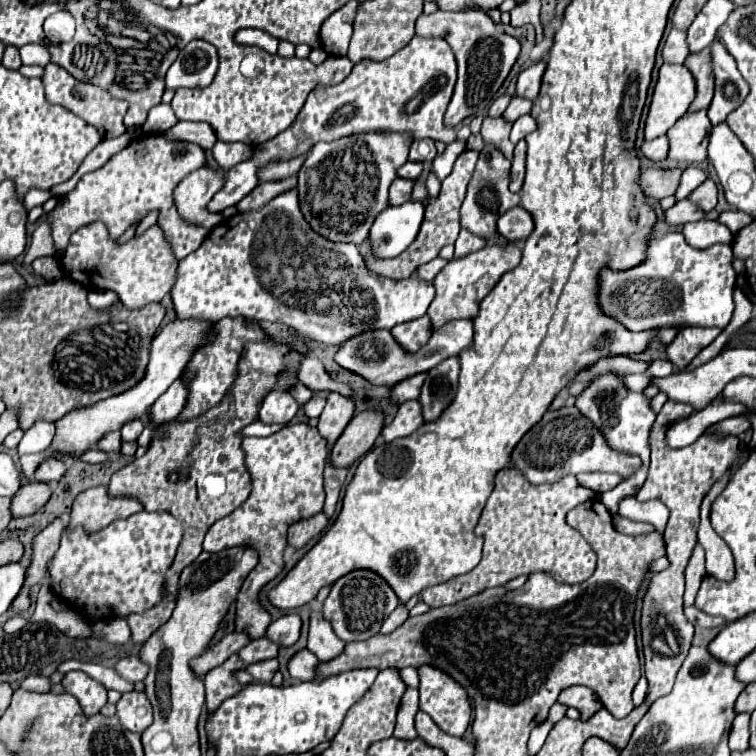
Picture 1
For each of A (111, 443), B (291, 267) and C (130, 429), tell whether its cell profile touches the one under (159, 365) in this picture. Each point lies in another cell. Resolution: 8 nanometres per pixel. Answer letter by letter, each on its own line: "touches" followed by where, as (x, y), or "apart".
A: touches (106, 434)
B: touches (195, 320)
C: touches (129, 422)

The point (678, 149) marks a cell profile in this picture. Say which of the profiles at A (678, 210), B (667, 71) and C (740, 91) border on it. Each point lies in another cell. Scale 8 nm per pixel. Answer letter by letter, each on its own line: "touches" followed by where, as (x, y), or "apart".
A: apart
B: touches (674, 124)
C: touches (708, 117)

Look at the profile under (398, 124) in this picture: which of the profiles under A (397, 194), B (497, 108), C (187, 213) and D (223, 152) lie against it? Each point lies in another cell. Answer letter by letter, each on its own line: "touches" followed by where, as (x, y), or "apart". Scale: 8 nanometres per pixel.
A: apart
B: apart
C: touches (214, 194)
D: touches (241, 160)

